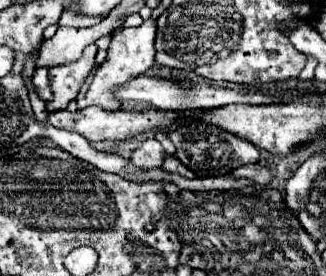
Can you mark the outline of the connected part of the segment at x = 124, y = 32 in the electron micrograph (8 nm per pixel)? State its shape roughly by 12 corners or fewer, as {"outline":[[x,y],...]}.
{"outline":[[156,24],[114,34],[78,108],[120,110],[114,88],[154,64]]}

